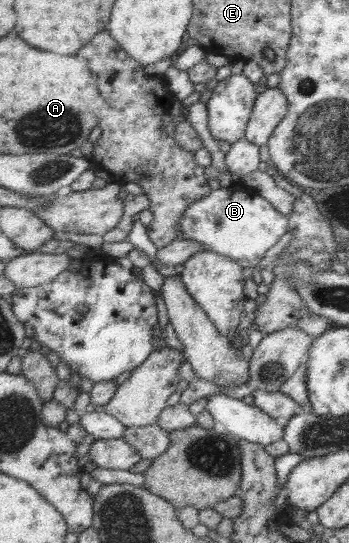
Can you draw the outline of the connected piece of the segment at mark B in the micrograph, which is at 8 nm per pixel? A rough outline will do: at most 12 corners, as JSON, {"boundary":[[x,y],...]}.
{"boundary":[[235,180],[193,201],[177,240],[254,267],[288,216]]}

